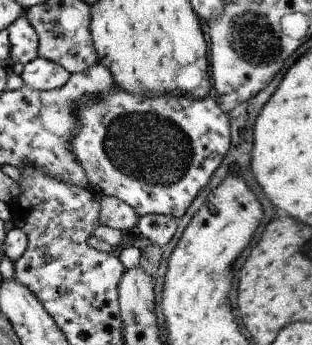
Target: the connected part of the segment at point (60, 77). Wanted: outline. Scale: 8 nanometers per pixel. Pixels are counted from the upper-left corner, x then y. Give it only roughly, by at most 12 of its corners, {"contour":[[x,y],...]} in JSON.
{"contour":[[40,55],[21,73],[26,87],[60,89],[72,74]]}

